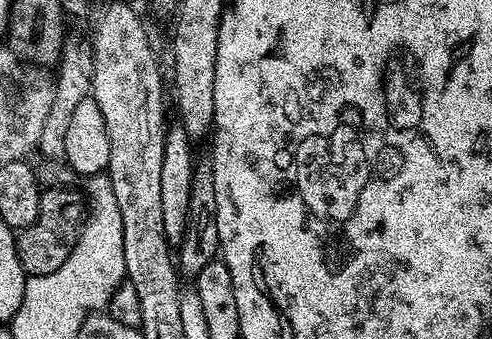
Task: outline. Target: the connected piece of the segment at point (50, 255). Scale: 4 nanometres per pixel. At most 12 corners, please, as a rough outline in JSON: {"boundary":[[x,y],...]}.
{"boundary":[[46,189],[16,235],[26,275],[63,268],[87,218],[82,191]]}

